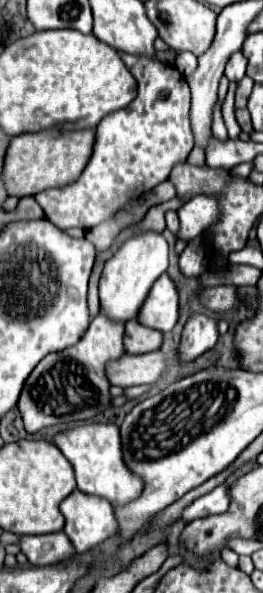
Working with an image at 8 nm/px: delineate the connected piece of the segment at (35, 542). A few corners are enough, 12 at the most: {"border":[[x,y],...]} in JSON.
{"border":[[65,532],[21,536],[33,566],[59,564],[75,554]]}

